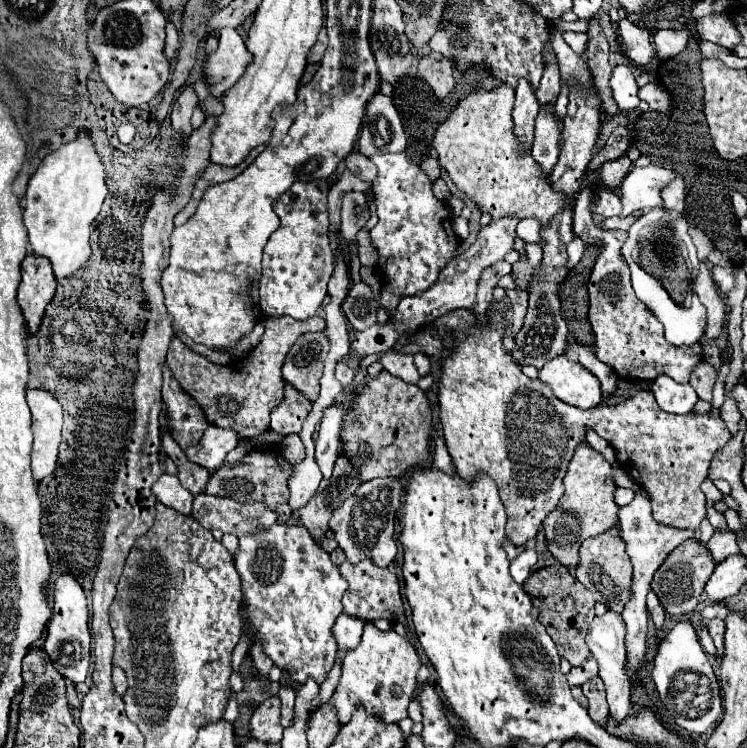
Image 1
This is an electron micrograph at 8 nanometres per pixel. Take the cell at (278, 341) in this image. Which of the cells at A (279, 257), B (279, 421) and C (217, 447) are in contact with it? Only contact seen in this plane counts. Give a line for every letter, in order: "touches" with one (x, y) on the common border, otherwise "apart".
A: touches (291, 317)
B: touches (277, 405)
C: touches (227, 428)

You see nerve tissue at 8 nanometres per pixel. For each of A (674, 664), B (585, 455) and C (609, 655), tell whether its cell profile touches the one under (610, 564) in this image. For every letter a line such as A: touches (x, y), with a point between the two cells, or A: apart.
A: apart
B: touches (589, 538)
C: touches (614, 610)

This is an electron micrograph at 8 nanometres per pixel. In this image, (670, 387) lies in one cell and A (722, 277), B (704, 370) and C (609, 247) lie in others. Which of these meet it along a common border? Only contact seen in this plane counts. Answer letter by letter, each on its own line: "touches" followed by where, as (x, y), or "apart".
A: apart
B: touches (694, 389)
C: touches (671, 377)

